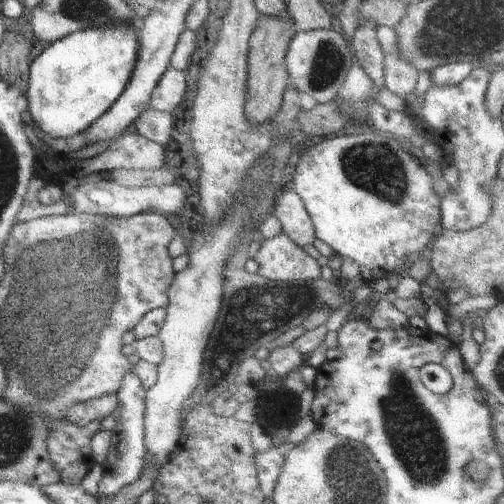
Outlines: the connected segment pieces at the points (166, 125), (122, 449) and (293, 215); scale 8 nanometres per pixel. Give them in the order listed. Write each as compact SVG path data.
M147 108L134 122L133 129L144 138L164 146L170 140L172 118L166 112Z
M130 372L127 379L122 382L116 393L119 408L116 411L116 427L111 432L111 445L108 456L102 464L104 476L99 482L98 497L114 496L124 486L129 488L132 483L140 478L144 470L147 450L145 446L145 396L147 389L140 382L138 375Z
M283 186L277 195L271 211L280 221L283 232L302 248L313 245L317 237L315 228L298 193L291 186Z

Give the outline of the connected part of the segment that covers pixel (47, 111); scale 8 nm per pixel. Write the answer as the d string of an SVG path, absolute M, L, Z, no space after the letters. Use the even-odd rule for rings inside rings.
M134 25L84 29L53 42L30 63L24 107L35 126L52 138L84 133L124 92L134 70L139 40Z

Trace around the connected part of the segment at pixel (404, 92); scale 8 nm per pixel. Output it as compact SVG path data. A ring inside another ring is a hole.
M378 25L374 34L383 48L383 77L386 89L406 99L413 91L419 72L399 56L397 34L393 28Z

